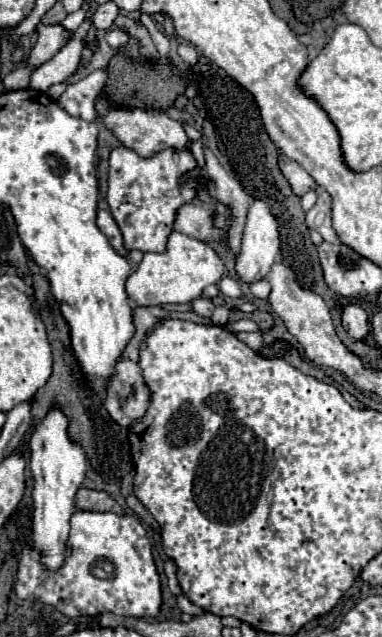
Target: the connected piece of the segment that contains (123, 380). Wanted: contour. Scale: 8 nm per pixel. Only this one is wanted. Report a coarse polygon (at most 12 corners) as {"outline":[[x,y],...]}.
{"outline":[[120,359],[106,411],[130,427],[146,415],[150,389],[140,365]]}

